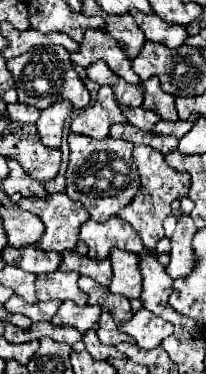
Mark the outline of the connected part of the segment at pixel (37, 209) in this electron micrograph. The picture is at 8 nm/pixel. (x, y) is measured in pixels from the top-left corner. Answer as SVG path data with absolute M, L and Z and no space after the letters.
M58 192L50 194L50 198L22 198L18 200L18 206L36 214L46 226L44 236L36 244L38 250L76 250L82 255L88 253L88 247L78 238L82 222L88 220L88 212L82 208L82 204Z

